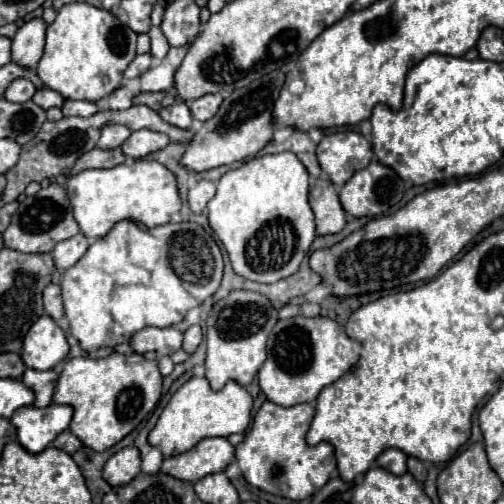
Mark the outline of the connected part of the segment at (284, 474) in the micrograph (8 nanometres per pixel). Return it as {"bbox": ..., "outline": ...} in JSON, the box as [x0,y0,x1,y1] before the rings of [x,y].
{"bbox":[236,401,336,501],"outline":[[[266,401],[254,415],[254,423],[246,433],[244,441],[236,445],[236,461],[244,479],[262,491],[272,495],[288,497],[292,501],[302,501],[314,495],[316,489],[324,487],[330,473],[336,469],[334,447],[330,443],[320,443],[310,447],[306,443],[306,431],[312,423],[314,407],[308,403],[294,407],[280,407]]]}

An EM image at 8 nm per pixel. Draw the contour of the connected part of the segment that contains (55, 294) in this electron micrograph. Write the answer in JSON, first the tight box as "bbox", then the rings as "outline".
{"bbox":[44,283,64,321],"outline":[[[50,283],[46,289],[44,289],[44,309],[46,313],[58,321],[62,315],[64,315],[64,307],[62,307],[62,295],[60,295],[60,287]]]}

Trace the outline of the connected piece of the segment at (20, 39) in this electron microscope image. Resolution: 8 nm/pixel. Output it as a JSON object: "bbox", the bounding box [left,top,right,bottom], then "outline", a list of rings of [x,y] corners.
{"bbox":[12,19,46,71],"outline":[[[32,19],[24,23],[12,39],[12,63],[34,71],[44,53],[44,37],[46,23],[42,19]]]}

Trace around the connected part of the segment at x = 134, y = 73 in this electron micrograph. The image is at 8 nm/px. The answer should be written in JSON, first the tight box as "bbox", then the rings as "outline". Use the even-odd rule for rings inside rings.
{"bbox":[124,53,152,79],"outline":[[[150,53],[136,55],[134,61],[128,65],[128,69],[124,71],[124,77],[126,77],[126,79],[130,79],[130,77],[140,77],[150,65],[152,65],[152,55],[150,55]]]}

